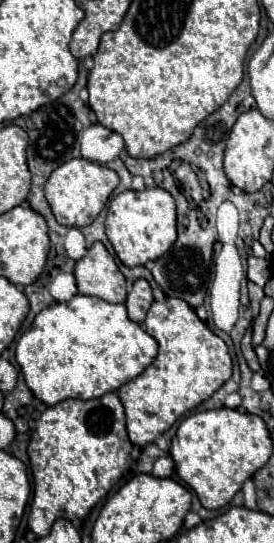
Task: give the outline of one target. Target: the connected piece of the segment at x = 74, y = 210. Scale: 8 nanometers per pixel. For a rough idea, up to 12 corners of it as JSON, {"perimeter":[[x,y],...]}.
{"perimeter":[[73,158],[45,198],[59,224],[83,228],[105,208],[115,170]]}

